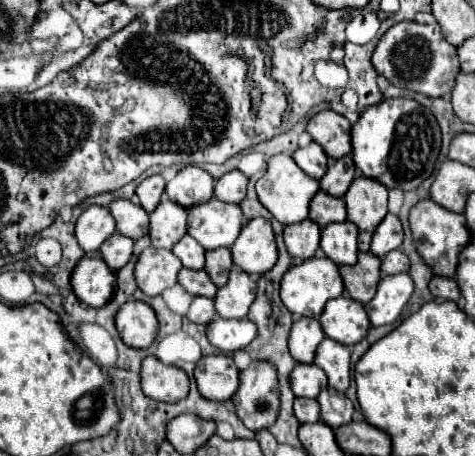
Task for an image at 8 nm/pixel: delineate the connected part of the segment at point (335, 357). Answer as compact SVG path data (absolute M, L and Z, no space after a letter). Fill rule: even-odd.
M323 339L315 353L315 365L321 367L329 379L329 387L345 393L351 381L351 365L349 365L349 349L337 341Z

